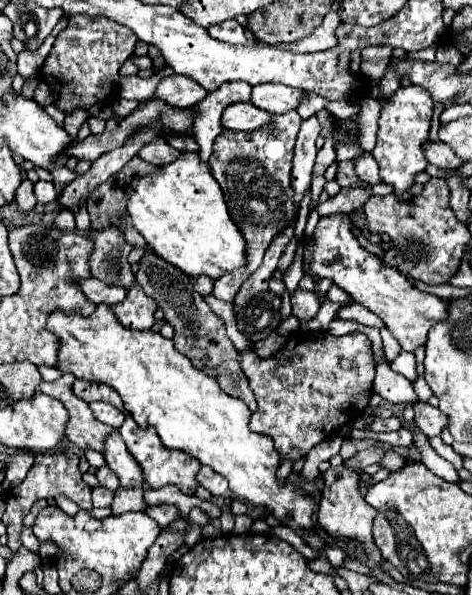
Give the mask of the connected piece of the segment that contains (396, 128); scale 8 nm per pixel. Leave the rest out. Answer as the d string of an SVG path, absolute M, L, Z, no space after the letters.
M421 86L399 88L391 100L381 102L377 144L371 154L379 164L381 182L393 186L395 190L393 194L409 204L415 198L409 190L411 186L415 186L417 172L423 172L429 166L425 158L425 144L429 142L431 116L433 116L433 98L429 98L429 92L421 90Z

